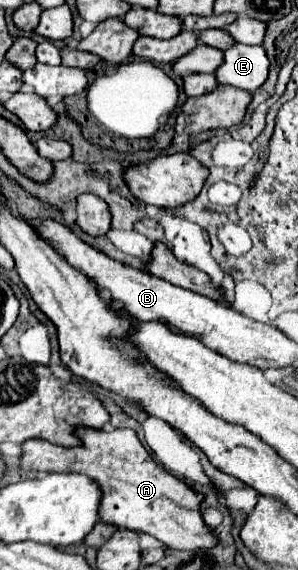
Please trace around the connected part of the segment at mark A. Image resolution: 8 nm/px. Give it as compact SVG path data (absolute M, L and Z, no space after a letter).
M81 428L77 430L77 436L83 440L83 446L77 448L61 448L47 440L27 440L23 444L23 468L25 470L37 470L37 472L79 472L99 482L103 490L101 498L101 518L105 522L111 522L119 528L129 528L135 532L145 532L163 546L173 550L207 550L217 544L217 536L213 530L203 522L201 518L201 502L203 494L189 488L185 482L169 474L165 468L161 468L153 456L145 450L145 446L139 442L135 430L91 430Z

